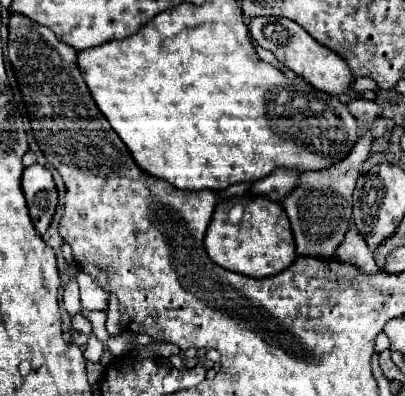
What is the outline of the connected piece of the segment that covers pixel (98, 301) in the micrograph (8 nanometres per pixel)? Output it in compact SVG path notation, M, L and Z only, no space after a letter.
M77 269L77 283L81 289L81 305L85 309L93 309L93 311L105 309L105 303L107 303L105 291L89 275L85 275L81 269Z

